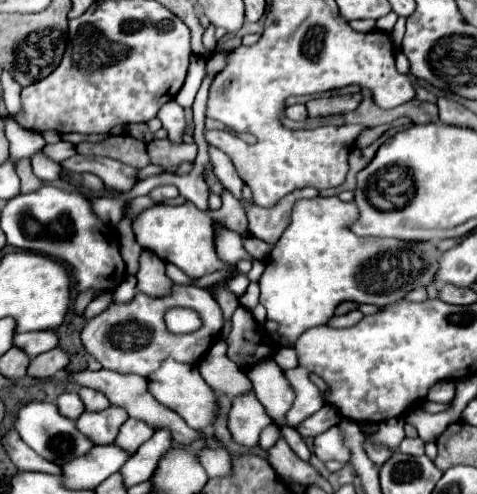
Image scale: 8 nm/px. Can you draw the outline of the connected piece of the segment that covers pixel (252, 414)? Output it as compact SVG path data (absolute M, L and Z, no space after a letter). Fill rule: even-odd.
M254 392L234 398L232 410L228 414L228 428L238 444L256 446L260 432L268 424L272 424L272 418L266 414Z

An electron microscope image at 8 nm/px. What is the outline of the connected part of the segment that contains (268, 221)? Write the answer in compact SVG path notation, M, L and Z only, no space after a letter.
M300 188L300 190L284 196L284 200L280 200L272 208L260 208L256 204L244 204L244 208L248 212L248 222L250 222L250 226L248 226L250 234L269 244L278 242L278 238L282 236L282 232L290 224L294 202L302 200L302 198L316 198L316 196L318 196L316 188Z

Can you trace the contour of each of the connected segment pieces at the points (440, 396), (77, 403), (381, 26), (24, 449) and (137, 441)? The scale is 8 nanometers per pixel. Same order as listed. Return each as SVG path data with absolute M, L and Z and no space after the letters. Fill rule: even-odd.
M442 380L438 384L434 384L428 392L428 400L430 402L452 402L456 396L456 384L454 380Z
M64 392L56 404L58 404L60 412L64 416L68 416L70 420L76 420L84 412L84 402L80 400L78 392Z
M391 11L389 14L376 21L376 28L384 32L391 32L397 19L397 14Z
M8 432L4 436L4 448L6 448L8 456L12 458L12 462L16 464L18 470L46 472L46 474L62 474L62 468L58 464L52 464L52 462L44 460L42 456L38 456L36 452L32 452L32 448L28 448L28 444L24 444L20 440L18 432Z
M128 418L122 424L120 434L118 434L114 444L118 444L124 450L128 450L130 454L134 454L138 450L138 446L142 446L146 440L152 438L152 434L154 434L154 428L148 428L148 424L144 424L142 420Z

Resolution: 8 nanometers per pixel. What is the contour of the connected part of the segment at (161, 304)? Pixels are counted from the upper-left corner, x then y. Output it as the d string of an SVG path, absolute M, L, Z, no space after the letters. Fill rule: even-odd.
M174 284L172 296L162 296L160 300L152 296L144 296L138 292L130 302L124 304L110 304L102 314L86 320L80 340L84 348L106 368L120 374L138 374L148 378L162 360L174 358L178 362L186 364L198 364L198 360L210 350L216 336L220 336L220 330L224 326L224 316L216 300L208 290ZM174 306L192 308L202 318L202 328L192 334L172 334L164 326L164 312Z

